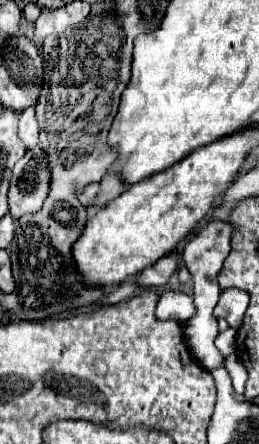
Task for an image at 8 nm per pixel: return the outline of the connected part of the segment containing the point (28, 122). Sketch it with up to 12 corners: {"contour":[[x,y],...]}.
{"contour":[[35,108],[19,114],[19,134],[27,148],[37,146]]}

